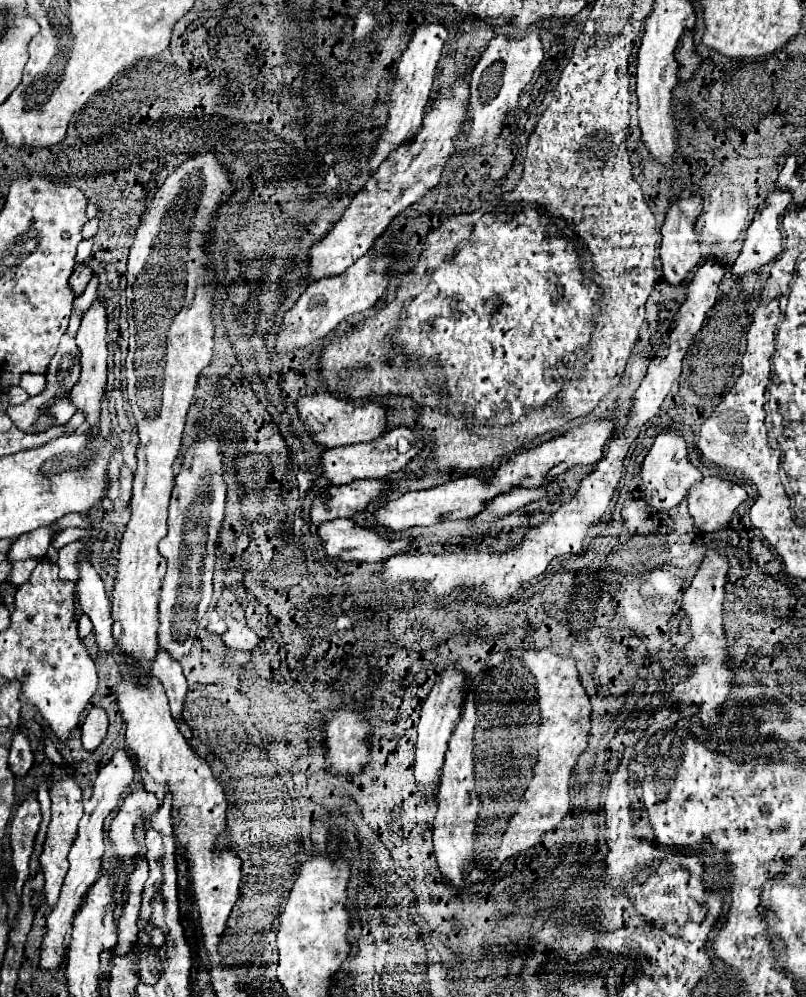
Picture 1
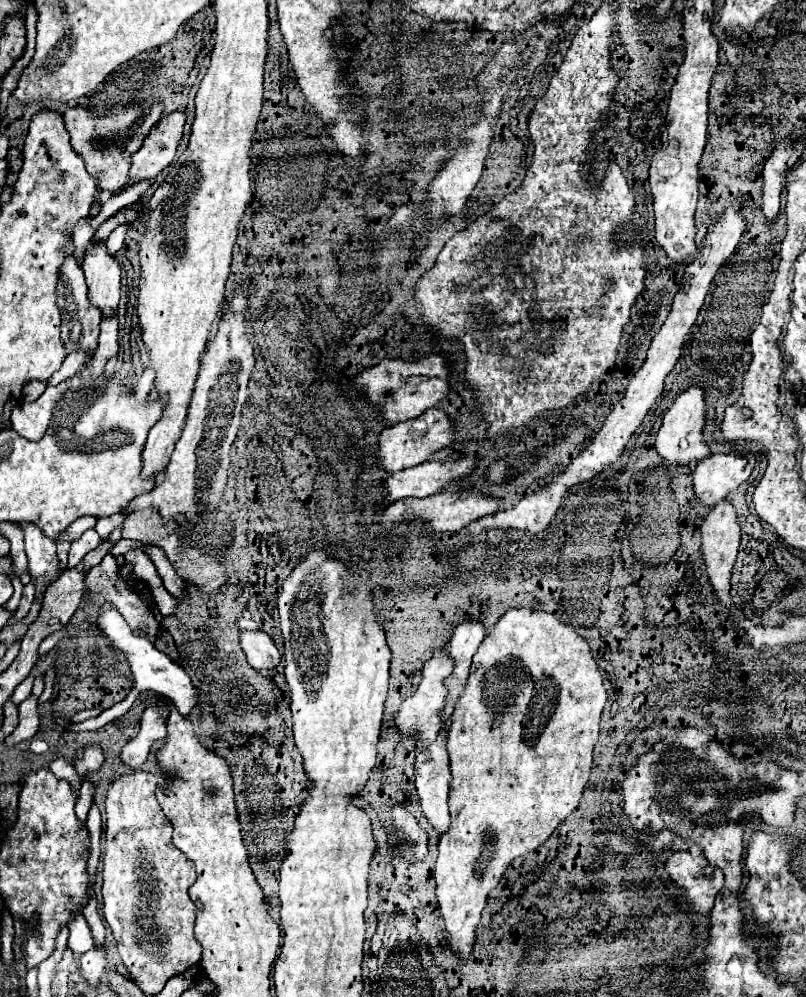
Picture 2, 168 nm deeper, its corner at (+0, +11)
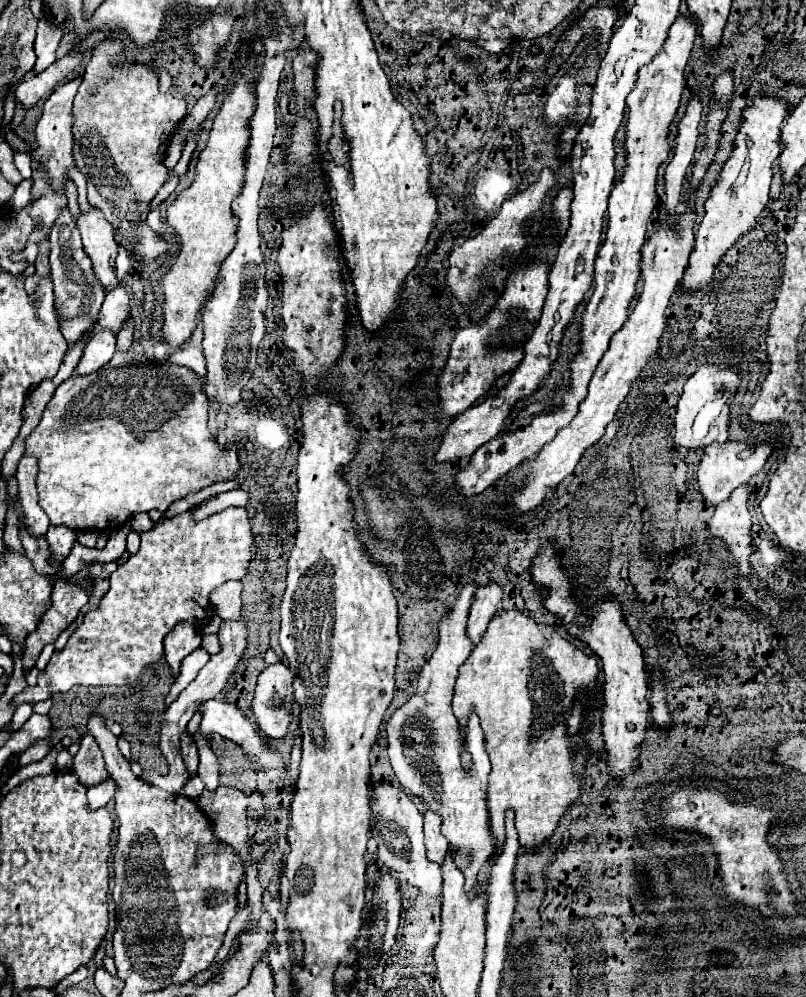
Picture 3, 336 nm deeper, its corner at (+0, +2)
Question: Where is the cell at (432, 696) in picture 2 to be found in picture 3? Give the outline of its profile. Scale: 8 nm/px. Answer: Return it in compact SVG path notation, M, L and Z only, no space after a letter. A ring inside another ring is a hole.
M467 583L461 589L455 605L441 617L439 643L419 673L417 693L387 721L387 753L395 777L411 795L419 797L429 811L441 815L441 833L449 841L451 859L465 875L469 897L473 897L477 891L479 867L485 865L485 861L489 861L495 853L495 837L491 837L487 813L487 777L491 771L491 761L483 749L483 731L475 713L469 715L467 731L461 731L451 709L457 671L473 649L465 629L475 589L477 583ZM463 751L471 755L469 769L465 769L461 763Z

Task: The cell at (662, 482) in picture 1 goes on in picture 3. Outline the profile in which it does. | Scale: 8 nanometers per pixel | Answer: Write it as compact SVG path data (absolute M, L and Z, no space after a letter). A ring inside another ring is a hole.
M703 363L697 371L687 379L685 391L677 403L675 413L675 443L689 449L707 447L713 441L725 441L729 437L729 405L731 397L737 393L741 385L739 369L727 365L713 365Z

